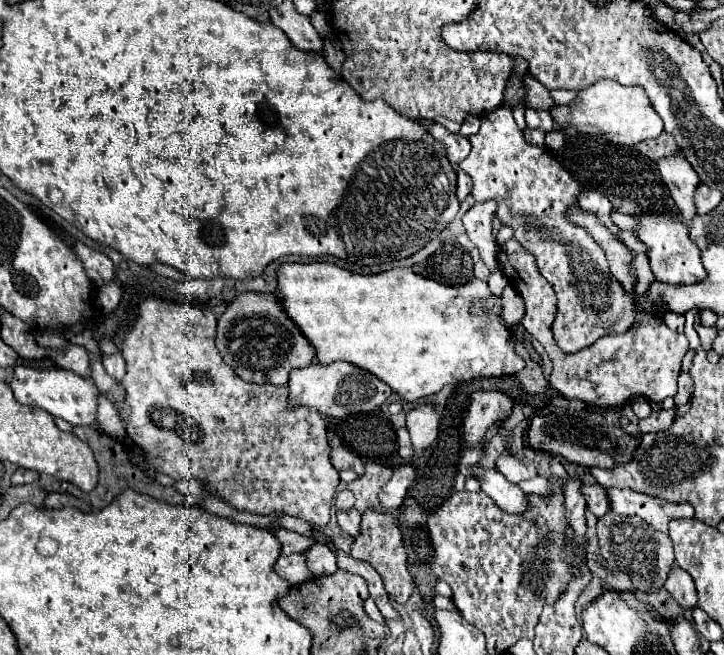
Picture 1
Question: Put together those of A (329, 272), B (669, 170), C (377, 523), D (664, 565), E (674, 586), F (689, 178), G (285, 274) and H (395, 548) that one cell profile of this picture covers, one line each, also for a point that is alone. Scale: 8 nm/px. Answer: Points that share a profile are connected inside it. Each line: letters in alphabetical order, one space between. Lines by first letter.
A G
B F
C H
D
E

